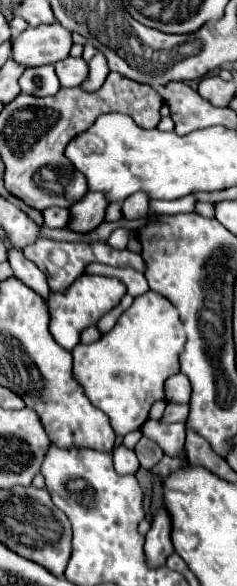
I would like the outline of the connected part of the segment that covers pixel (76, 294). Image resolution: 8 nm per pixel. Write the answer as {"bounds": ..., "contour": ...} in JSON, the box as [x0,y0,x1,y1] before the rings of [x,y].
{"bounds":[48,275,126,351],"contour":[[[82,275],[78,277],[66,291],[50,291],[48,311],[50,311],[50,333],[58,341],[60,347],[72,351],[80,343],[80,333],[98,323],[102,315],[114,309],[126,293],[126,285],[114,277],[104,275]]]}

